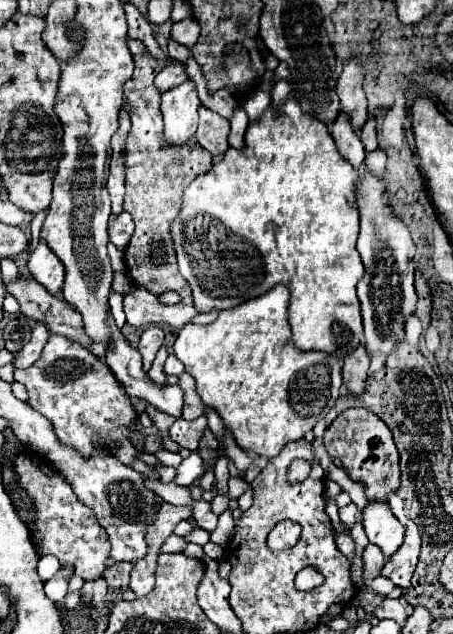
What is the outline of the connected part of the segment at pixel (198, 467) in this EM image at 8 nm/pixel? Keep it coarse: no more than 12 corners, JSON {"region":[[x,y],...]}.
{"region":[[189,455],[177,469],[175,483],[187,487],[205,473],[203,459]]}

